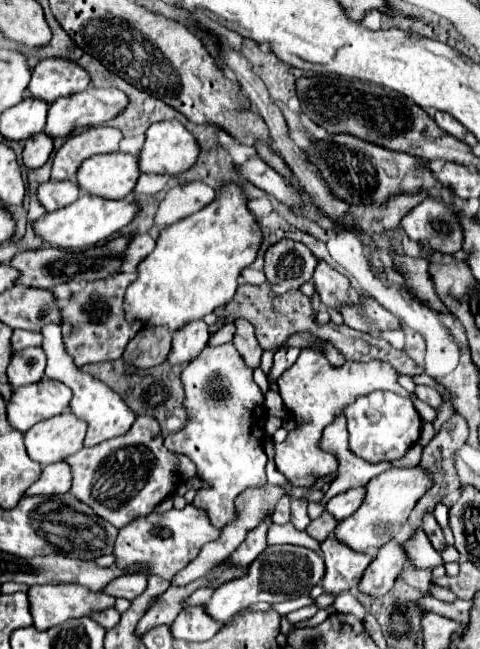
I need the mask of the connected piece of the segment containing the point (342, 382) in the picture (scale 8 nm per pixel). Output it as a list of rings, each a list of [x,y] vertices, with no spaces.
[[[307,348],[301,350],[299,360],[277,378],[277,384],[283,404],[297,426],[287,434],[285,442],[277,446],[279,454],[275,454],[275,464],[289,484],[307,488],[313,486],[315,480],[329,476],[339,468],[337,458],[319,448],[323,428],[333,422],[335,412],[341,412],[341,408],[351,404],[357,396],[375,390],[391,390],[395,394],[411,398],[411,394],[397,384],[397,372],[385,362],[345,362],[343,366],[335,368],[327,362],[323,354]]]

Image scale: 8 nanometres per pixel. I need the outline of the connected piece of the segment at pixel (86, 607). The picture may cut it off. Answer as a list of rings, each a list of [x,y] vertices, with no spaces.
[[[49,584],[49,586],[31,586],[27,590],[29,596],[29,606],[31,606],[31,616],[33,624],[37,630],[47,630],[51,626],[57,626],[69,618],[81,618],[87,616],[89,612],[105,610],[109,606],[115,606],[115,598],[107,596],[105,592],[93,592],[83,586],[75,584]]]

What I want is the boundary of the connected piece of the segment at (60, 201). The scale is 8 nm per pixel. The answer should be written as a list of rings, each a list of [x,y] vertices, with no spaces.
[[[49,180],[49,182],[41,184],[39,190],[37,190],[37,198],[45,206],[47,212],[65,208],[65,206],[73,204],[79,196],[81,196],[79,184],[71,182],[71,180],[69,182],[53,182],[53,180]]]

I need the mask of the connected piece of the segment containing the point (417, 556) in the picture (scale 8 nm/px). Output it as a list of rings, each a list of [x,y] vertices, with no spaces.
[[[417,530],[413,534],[413,538],[407,540],[403,546],[415,568],[435,568],[435,566],[443,564],[439,552],[431,546],[431,542],[423,530]]]

